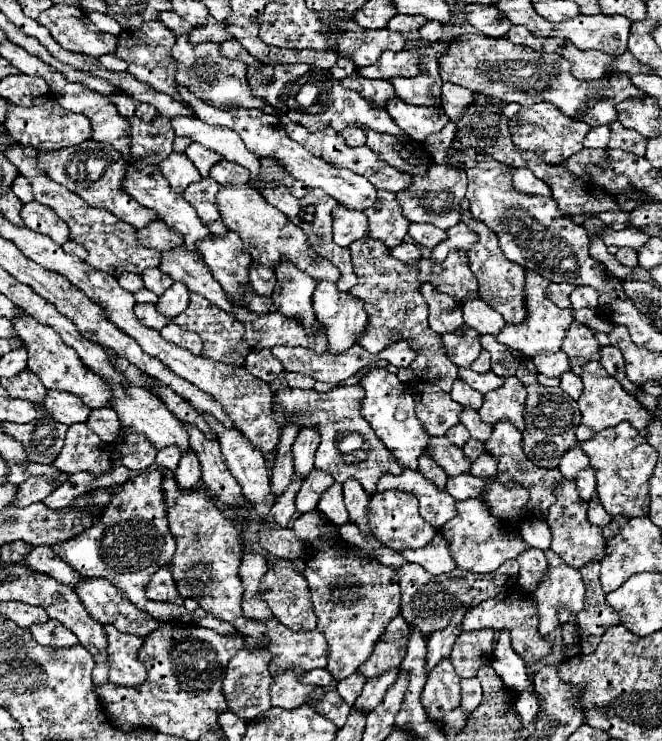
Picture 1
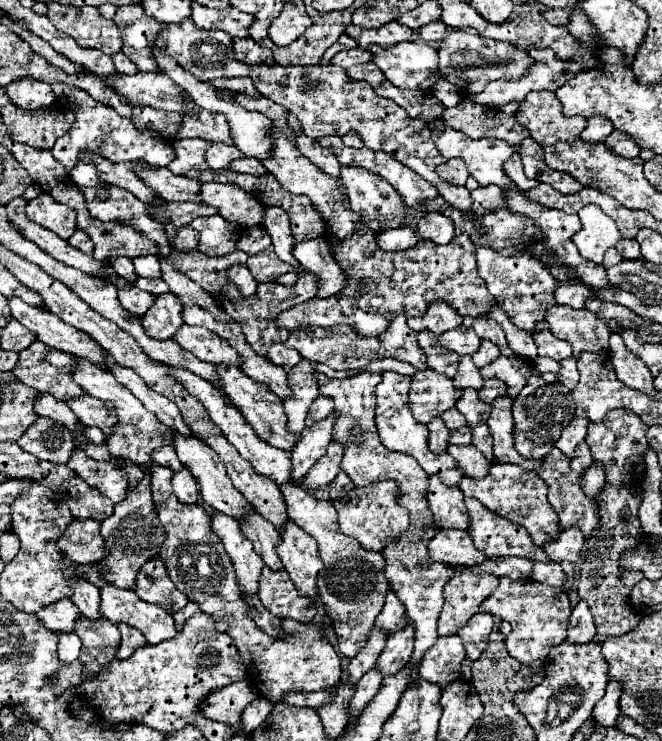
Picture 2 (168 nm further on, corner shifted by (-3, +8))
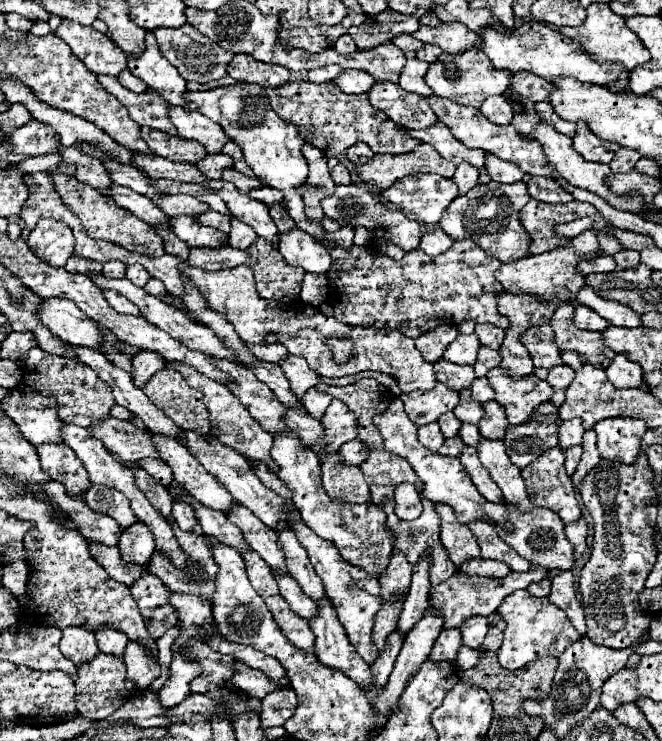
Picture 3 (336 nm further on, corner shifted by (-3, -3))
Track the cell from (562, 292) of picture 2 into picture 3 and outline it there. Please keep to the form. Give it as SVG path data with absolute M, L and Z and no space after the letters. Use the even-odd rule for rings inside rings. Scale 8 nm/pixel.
M575 306L573 324L575 324L577 328L595 330L595 332L603 332L605 328L611 326L611 324L607 324L607 320L603 320L597 312L591 312L591 308L583 308L583 306Z

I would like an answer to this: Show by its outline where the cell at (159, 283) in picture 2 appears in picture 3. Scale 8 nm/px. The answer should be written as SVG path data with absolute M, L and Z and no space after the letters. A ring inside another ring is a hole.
M151 278L147 284L145 284L145 292L147 294L151 294L151 296L157 296L157 298L161 298L161 296L167 296L169 292L167 292L167 288L163 288L163 282L161 280L157 280L157 278Z

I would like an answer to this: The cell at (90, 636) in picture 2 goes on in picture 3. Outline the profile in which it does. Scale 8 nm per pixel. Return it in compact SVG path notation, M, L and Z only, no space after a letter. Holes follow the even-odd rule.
M99 652L95 660L77 666L77 680L75 680L75 700L79 714L91 720L105 720L115 710L119 710L127 702L125 690L125 664L121 656L111 656Z

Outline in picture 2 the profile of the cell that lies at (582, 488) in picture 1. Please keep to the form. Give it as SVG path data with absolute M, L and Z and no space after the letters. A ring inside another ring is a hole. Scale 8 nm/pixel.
M583 441L581 445L577 445L575 455L571 457L571 469L581 475L583 469L587 469L587 465L591 465L591 461L593 461L593 457L591 457L591 453L589 453L589 447L587 447L587 443Z

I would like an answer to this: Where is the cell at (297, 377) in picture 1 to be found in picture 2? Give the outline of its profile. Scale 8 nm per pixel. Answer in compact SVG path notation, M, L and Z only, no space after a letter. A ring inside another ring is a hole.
M275 343L275 345L271 345L271 349L269 349L269 353L267 353L267 359L269 359L273 365L279 365L279 367L283 367L283 369L287 371L287 369L291 369L295 363L301 361L301 355L299 355L299 351L289 349L289 347L285 347L283 343Z

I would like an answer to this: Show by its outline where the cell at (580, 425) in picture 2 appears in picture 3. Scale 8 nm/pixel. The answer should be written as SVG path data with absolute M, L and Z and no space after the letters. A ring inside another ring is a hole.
M579 418L565 420L565 422L559 426L559 448L565 452L565 450L571 448L571 446L583 444L583 432L585 432L585 430L583 430Z

